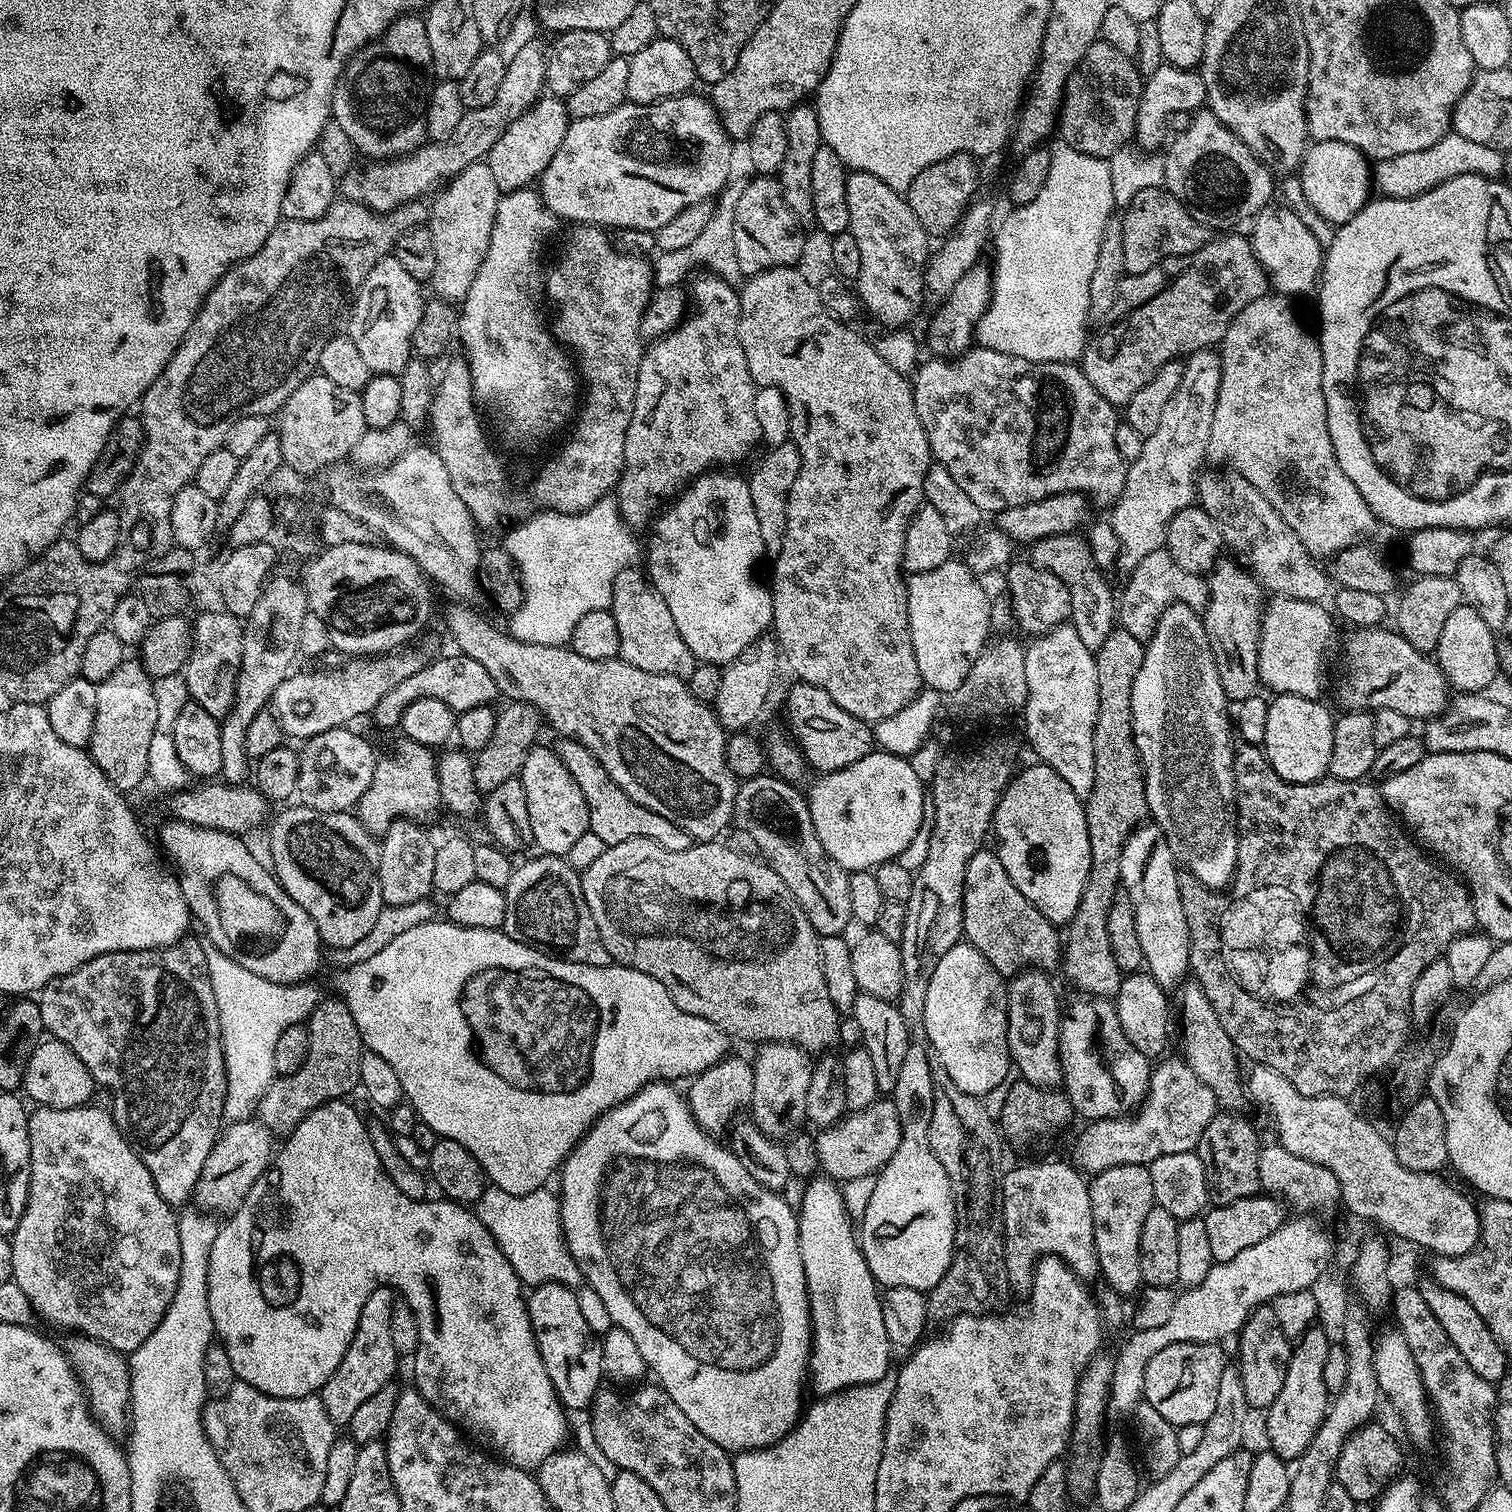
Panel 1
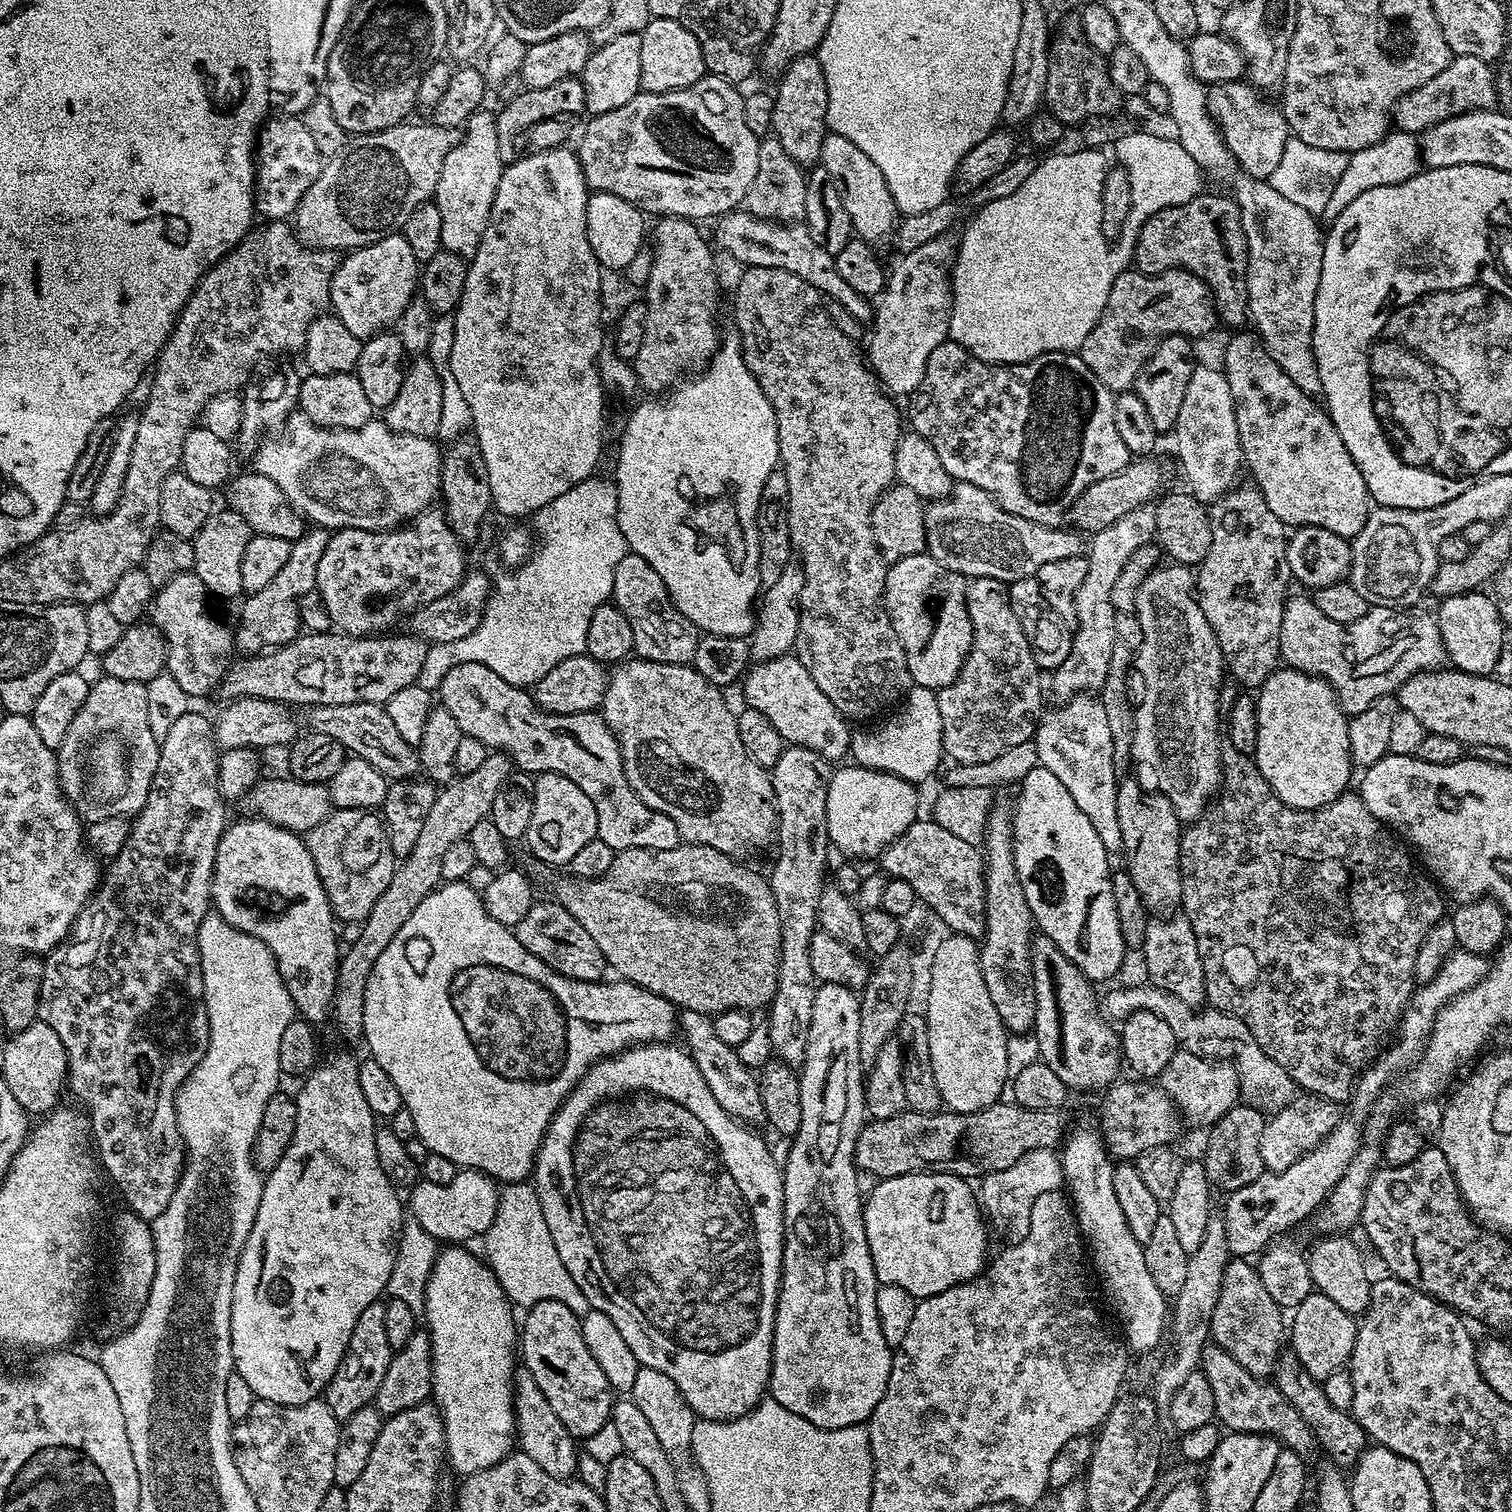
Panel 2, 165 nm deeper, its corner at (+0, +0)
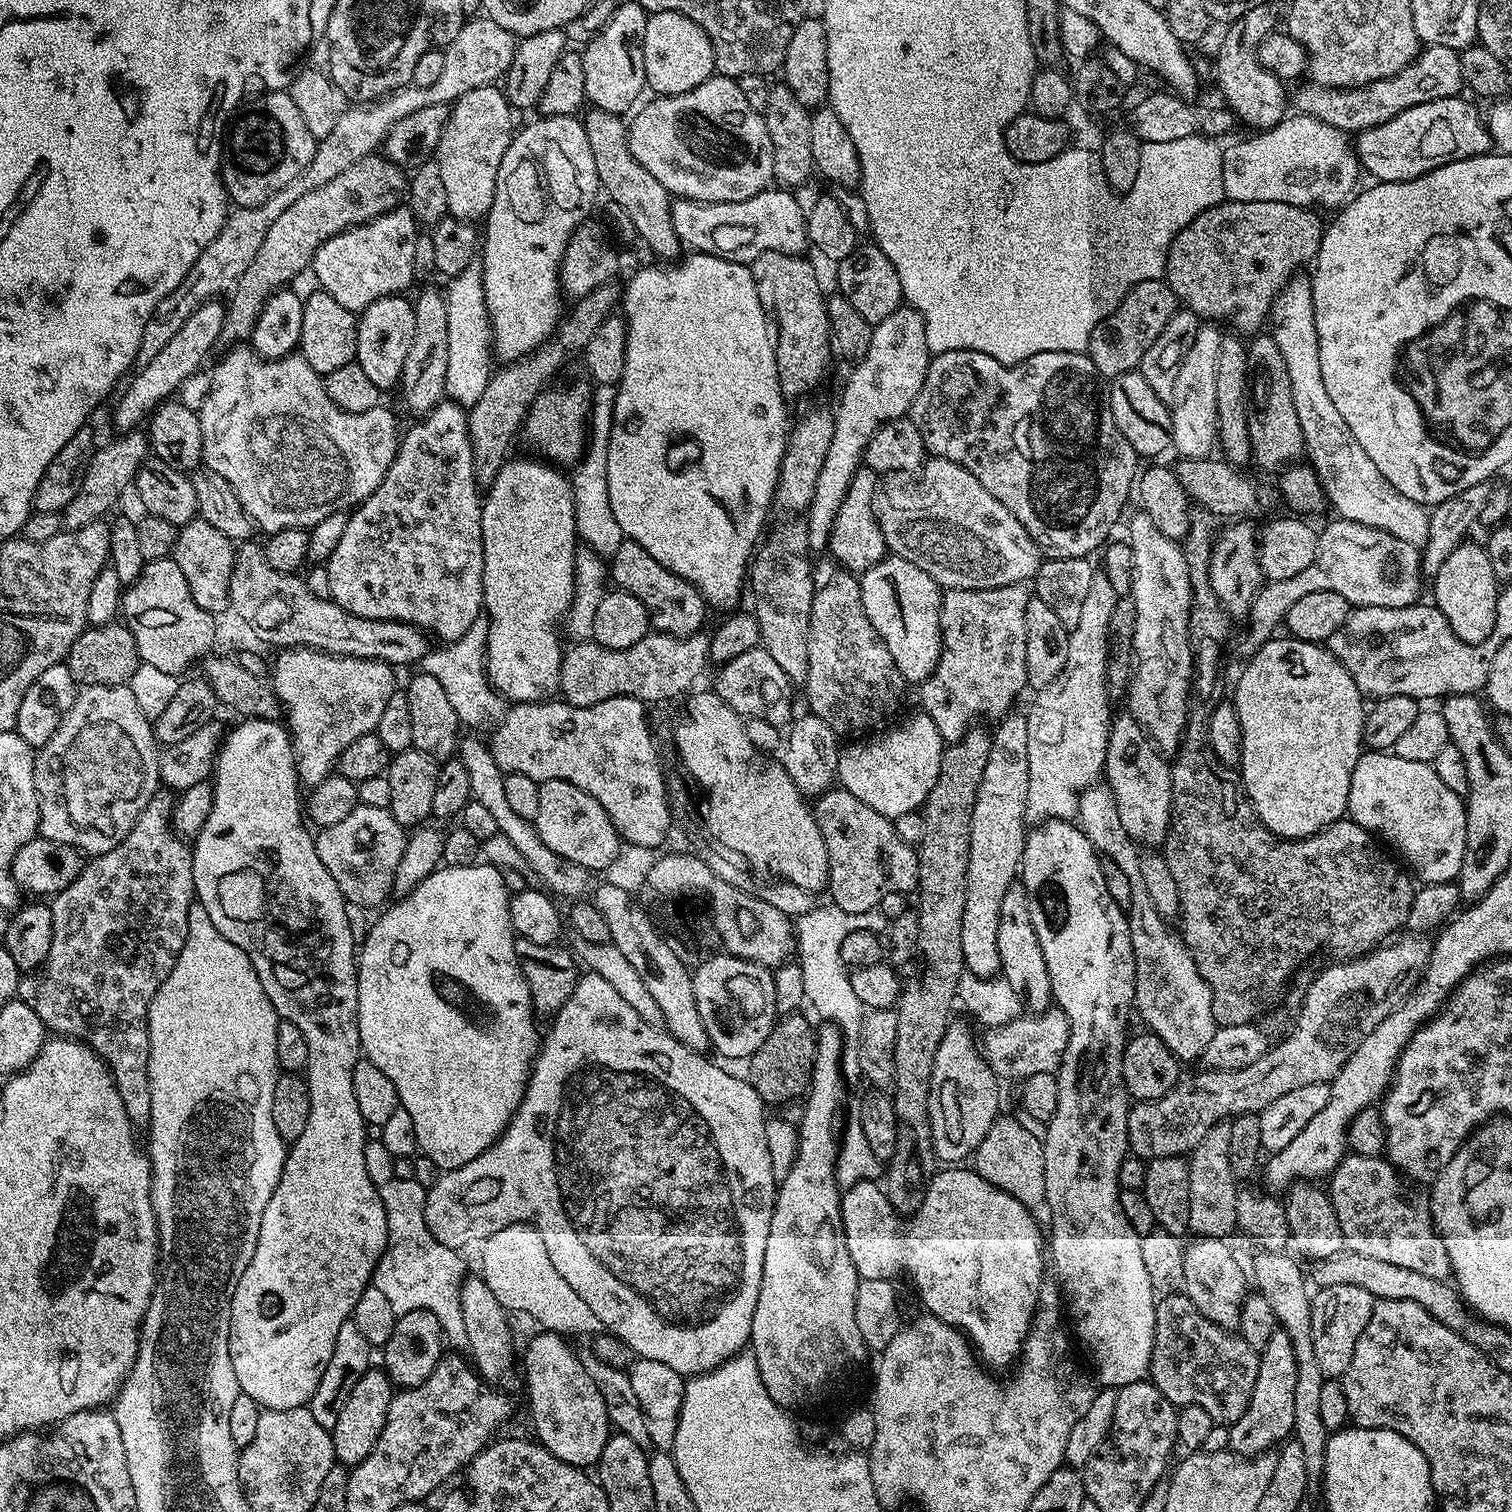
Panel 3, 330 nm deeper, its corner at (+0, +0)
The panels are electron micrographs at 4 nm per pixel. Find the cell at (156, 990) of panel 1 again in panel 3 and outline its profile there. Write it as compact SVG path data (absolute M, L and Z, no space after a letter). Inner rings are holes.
M156 791L150 798L150 802L146 802L146 810L142 810L142 814L138 814L138 822L134 822L130 834L126 834L126 838L122 838L122 842L118 842L118 846L114 846L114 850L89 859L83 865L78 878L74 878L74 882L70 882L70 886L66 886L66 890L62 890L51 897L50 907L54 918L54 926L52 927L54 938L50 942L50 954L39 968L21 975L18 993L19 1000L26 1002L26 1006L30 1006L30 1010L34 1010L34 1014L38 1014L38 1018L42 1018L44 1027L49 1033L60 1038L79 1040L80 1043L92 1048L96 1055L107 1064L108 1071L116 1080L116 1089L120 1091L120 1097L126 1106L128 1116L132 1119L133 1125L136 1126L144 1126L151 1121L150 1082L148 1081L148 1007L158 990L158 986L162 986L162 982L166 982L170 970L174 970L174 962L178 962L178 954L186 942L186 934L188 933L188 911L196 900L192 848L189 845L184 845L187 843L181 839L172 826L173 807L174 796L171 791Z

